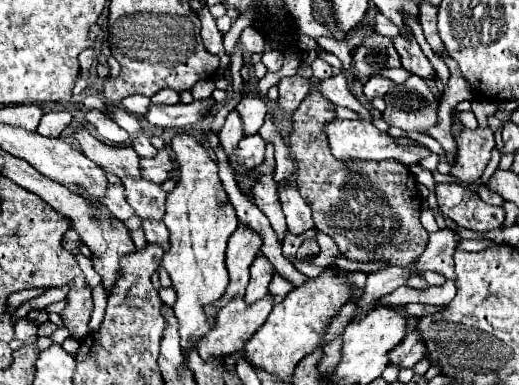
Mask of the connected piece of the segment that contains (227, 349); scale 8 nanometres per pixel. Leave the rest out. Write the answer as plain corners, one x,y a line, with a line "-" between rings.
236,297
220,309
216,325
198,341
198,355
202,359
210,359
238,353
242,343
246,343
264,325
270,311
272,297
264,297
252,307
246,305
242,297

